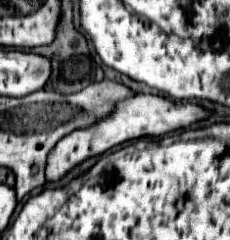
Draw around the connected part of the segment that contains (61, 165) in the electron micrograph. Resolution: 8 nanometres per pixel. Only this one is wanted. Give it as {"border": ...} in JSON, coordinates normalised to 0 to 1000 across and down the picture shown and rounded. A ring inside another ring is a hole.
{"border":[[[583,392],[565,408],[539,408],[522,425],[496,425],[496,458],[435,500],[417,500],[383,533],[339,533],[296,550],[209,642],[200,658],[200,742],[209,750],[261,750],[287,717],[304,717],[330,683],[391,650],[452,642],[461,625],[548,592],[548,583],[591,583],[617,567],[713,567],[730,550],[757,550],[774,533],[817,533],[843,508],[896,492],[904,467],[852,433],[757,433],[704,400],[670,392]]]}

